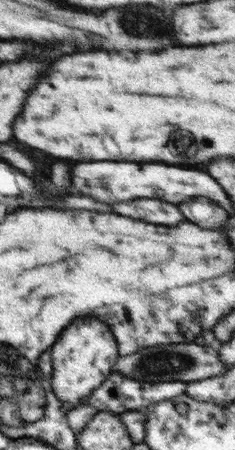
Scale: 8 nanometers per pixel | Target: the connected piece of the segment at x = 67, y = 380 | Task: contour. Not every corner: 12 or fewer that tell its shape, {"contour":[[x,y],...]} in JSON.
{"contour":[[79,318],[51,346],[49,387],[75,408],[105,380],[118,344]]}

